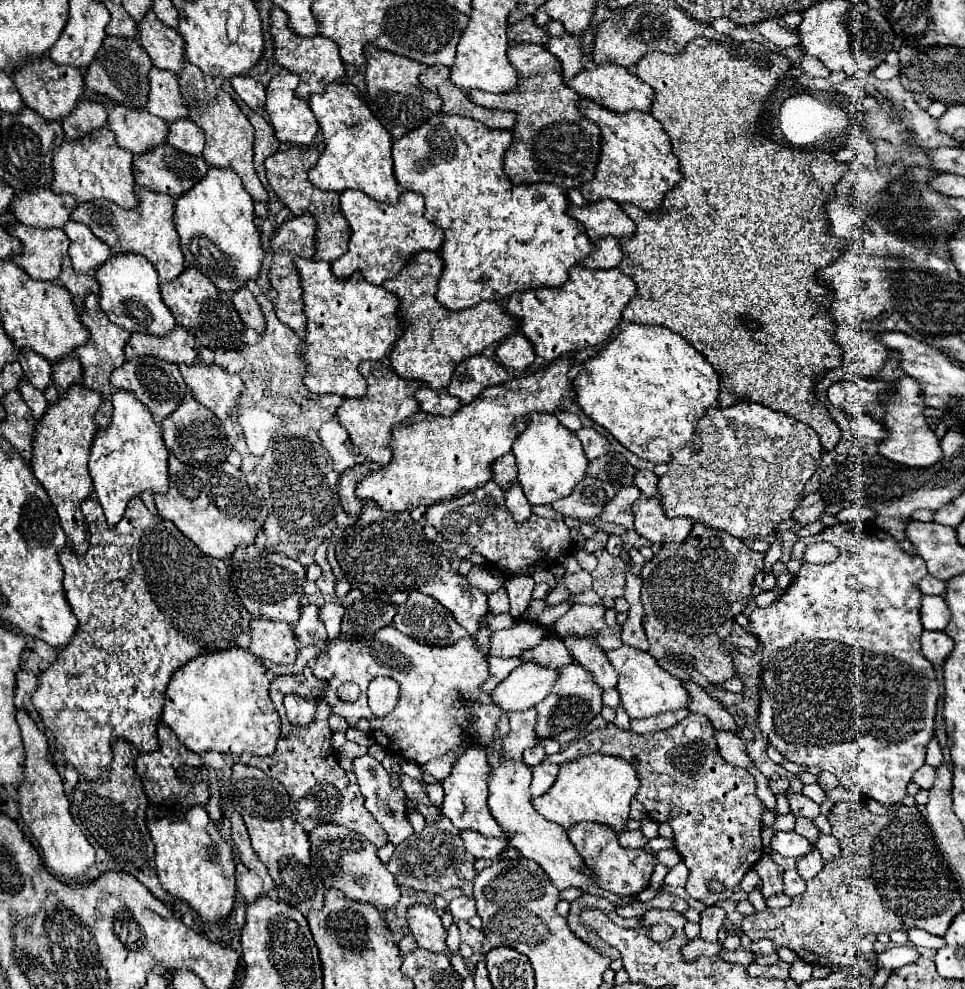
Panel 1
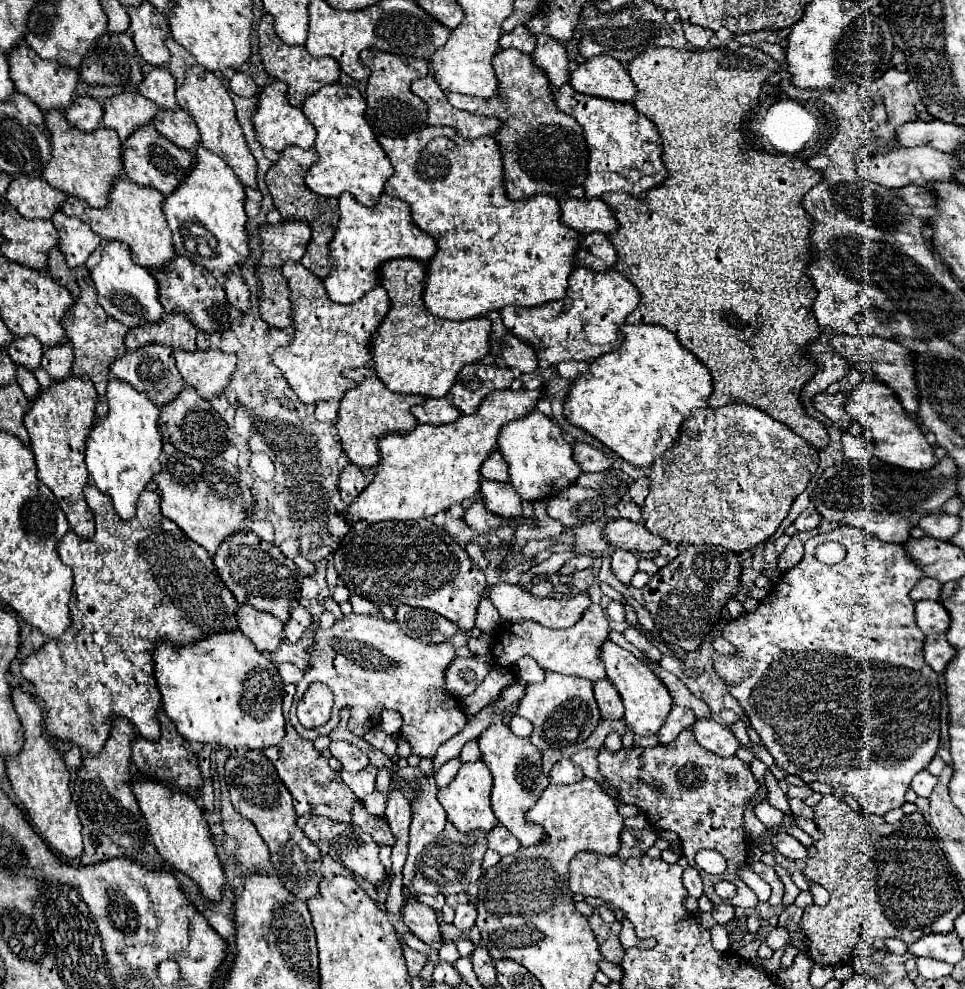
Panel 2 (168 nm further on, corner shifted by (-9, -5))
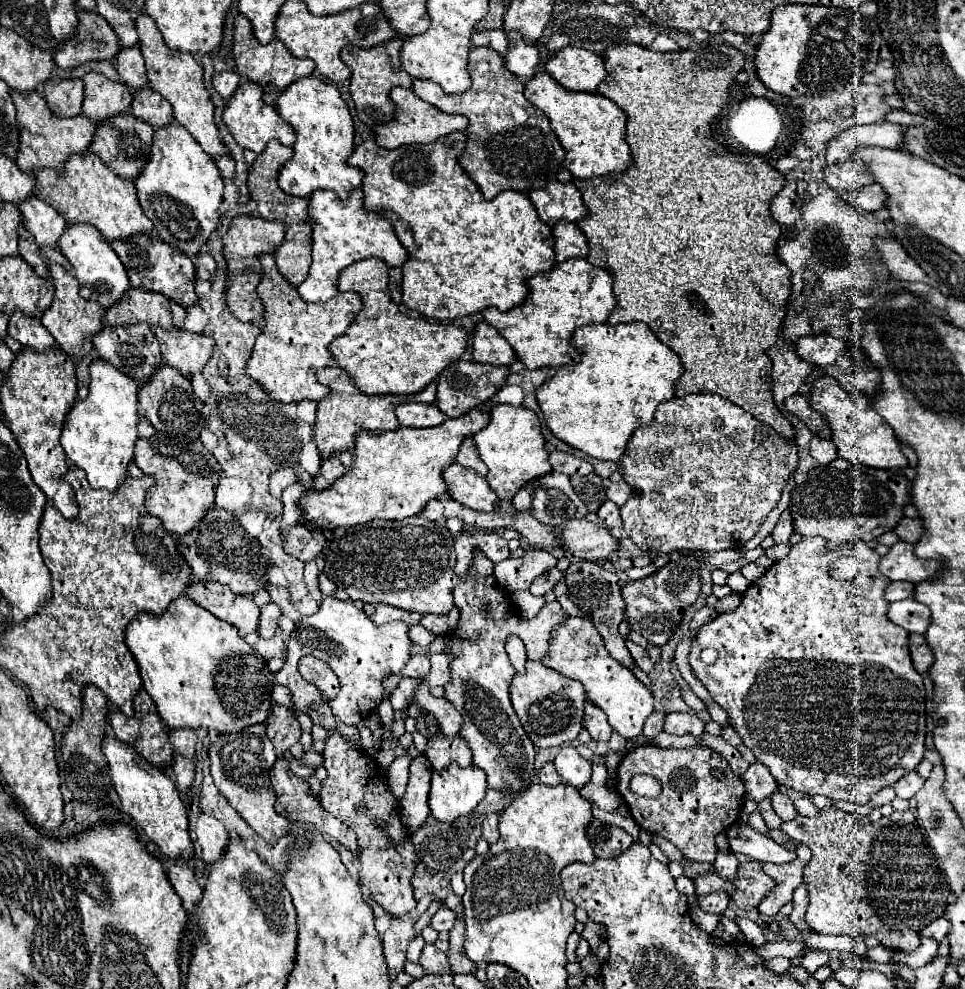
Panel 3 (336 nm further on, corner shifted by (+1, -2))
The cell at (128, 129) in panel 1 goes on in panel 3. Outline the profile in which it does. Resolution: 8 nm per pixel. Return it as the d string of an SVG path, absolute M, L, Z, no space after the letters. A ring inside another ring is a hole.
M100 73L84 75L82 115L86 115L92 123L100 125L118 113L126 113L130 105L132 91L124 83L114 83Z

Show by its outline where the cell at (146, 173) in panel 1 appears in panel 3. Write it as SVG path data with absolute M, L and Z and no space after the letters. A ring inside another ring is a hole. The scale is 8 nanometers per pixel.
M120 113L116 117L112 117L112 121L108 119L108 121L98 125L90 151L94 155L98 155L102 159L102 163L106 163L120 177L134 181L142 173L144 165L148 163L150 147L152 147L152 135L154 135L154 131L148 123L140 121L138 117L134 117L130 113Z

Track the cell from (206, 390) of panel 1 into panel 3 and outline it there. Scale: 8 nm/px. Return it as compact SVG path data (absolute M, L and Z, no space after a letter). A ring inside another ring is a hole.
M154 329L158 341L160 341L160 351L172 369L180 371L184 377L190 377L192 373L202 373L206 363L212 357L214 351L214 339L206 335L194 335L188 331L164 331L164 329Z

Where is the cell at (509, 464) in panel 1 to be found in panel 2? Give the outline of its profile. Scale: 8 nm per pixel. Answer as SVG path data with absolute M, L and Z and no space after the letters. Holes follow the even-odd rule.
M498 450L490 452L488 458L480 466L480 474L486 480L496 480L496 482L508 482L506 476L506 464L502 464L502 454Z

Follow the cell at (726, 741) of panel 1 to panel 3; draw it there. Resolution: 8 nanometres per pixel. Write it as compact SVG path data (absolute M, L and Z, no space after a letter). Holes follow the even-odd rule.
M668 713L664 721L664 731L672 735L694 735L696 739L706 735L704 721L692 713Z

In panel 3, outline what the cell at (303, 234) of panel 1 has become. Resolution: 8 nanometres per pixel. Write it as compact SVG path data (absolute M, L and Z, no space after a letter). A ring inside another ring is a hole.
M240 215L232 221L232 227L224 237L224 255L228 263L228 275L230 275L226 299L230 311L240 321L248 321L256 325L264 321L264 307L260 295L256 293L256 287L260 285L260 273L262 273L262 265L258 257L262 253L274 253L276 247L282 243L284 243L284 225L280 225L278 221L266 221L254 215Z

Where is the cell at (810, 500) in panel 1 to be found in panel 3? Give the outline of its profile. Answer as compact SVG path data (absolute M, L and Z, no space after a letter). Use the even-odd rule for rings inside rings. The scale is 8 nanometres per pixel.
M786 509L782 515L780 515L780 521L778 525L774 527L772 535L776 539L776 543L786 543L790 539L790 535L794 533L794 525L792 525L792 513Z

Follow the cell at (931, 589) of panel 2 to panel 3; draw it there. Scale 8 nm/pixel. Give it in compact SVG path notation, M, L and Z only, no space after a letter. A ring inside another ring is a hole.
M898 581L898 583L890 583L888 591L886 591L886 601L894 603L898 599L906 599L906 597L914 597L914 583L910 581Z

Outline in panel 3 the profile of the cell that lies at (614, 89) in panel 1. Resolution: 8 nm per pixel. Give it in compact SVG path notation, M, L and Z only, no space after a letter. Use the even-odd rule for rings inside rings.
M580 47L558 51L544 67L568 91L596 91L606 77L604 57Z

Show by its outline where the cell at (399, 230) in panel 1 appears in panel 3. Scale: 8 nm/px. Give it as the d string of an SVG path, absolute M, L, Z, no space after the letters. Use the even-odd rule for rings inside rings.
M354 189L348 199L336 197L332 191L316 191L310 197L310 215L314 219L312 231L312 265L306 281L298 287L304 301L324 303L338 295L338 275L354 261L366 257L380 257L390 267L402 267L408 261L406 249L394 235L392 223L376 211L366 211L362 189Z

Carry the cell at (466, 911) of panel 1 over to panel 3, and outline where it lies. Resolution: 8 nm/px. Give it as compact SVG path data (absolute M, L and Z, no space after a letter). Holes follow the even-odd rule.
M442 905L440 911L432 917L430 923L432 923L432 927L434 927L438 933L442 933L442 931L452 929L452 925L456 923L456 915L452 913L452 909L448 909L446 905Z

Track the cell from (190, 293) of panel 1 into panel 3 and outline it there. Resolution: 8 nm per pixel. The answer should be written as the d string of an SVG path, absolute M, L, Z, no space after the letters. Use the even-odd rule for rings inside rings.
M136 235L136 237L112 241L110 245L116 251L116 255L120 257L120 261L124 263L132 287L142 287L146 291L162 293L168 299L172 299L174 303L182 305L184 309L198 303L200 297L194 291L194 287L196 287L196 267L192 263L192 259L188 259L178 249L172 249L164 241L154 241L150 235Z

